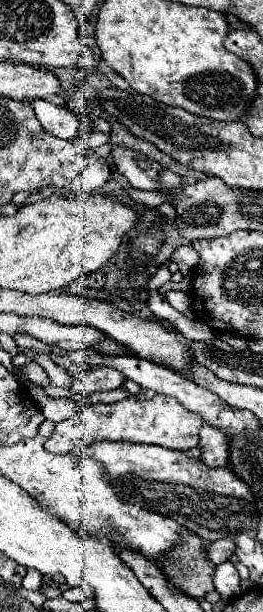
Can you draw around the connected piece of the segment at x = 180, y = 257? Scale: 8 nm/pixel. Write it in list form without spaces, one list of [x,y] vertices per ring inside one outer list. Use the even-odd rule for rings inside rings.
[[[184,245],[184,247],[178,247],[178,249],[174,251],[172,261],[176,261],[176,263],[180,265],[180,271],[186,275],[186,273],[190,273],[190,271],[198,265],[200,257],[198,257],[198,253],[194,251],[192,245]]]

